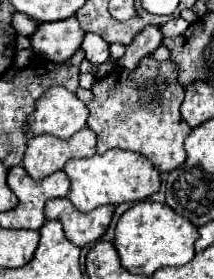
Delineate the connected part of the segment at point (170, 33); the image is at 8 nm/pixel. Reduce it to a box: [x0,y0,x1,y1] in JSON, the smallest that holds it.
[161,16,189,38]

